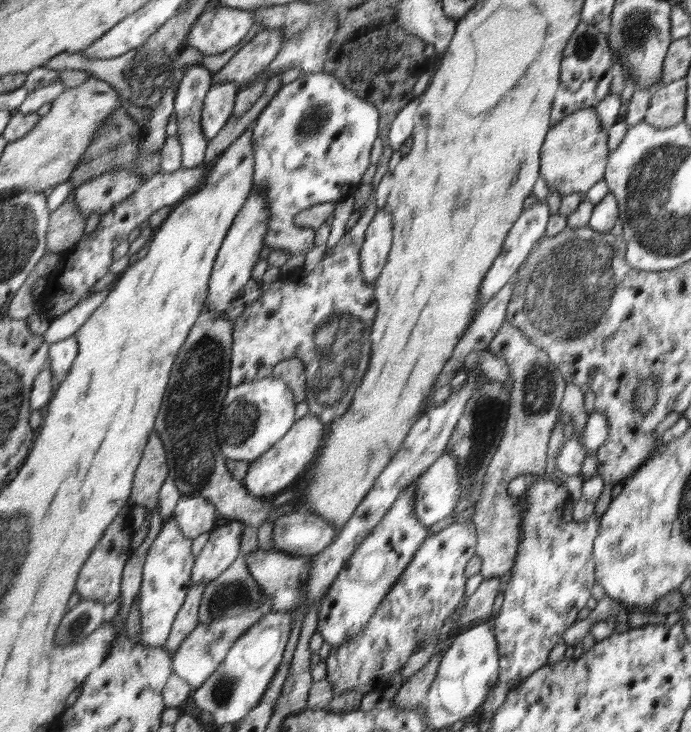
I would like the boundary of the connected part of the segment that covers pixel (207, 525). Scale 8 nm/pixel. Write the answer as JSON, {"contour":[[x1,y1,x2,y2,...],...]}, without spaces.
{"contour":[[182,495,176,504,173,515,179,528,192,539,212,531,216,522,215,506,200,496]]}

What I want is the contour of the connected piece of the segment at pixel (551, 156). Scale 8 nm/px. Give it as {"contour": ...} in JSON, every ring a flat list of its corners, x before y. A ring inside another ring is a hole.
{"contour":[[583,108,551,127,548,144,544,144,544,172,540,172,548,192,556,191,562,197,588,192,596,182,603,180,611,155,609,132,603,128,602,119,594,108]]}

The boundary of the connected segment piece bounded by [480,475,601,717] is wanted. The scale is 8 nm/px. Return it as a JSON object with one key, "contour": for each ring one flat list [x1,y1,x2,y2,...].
{"contour":[[528,476,526,492,518,500,528,504,523,516,523,540,511,578,501,594,501,606,494,618,493,634,499,652,499,681,487,694,480,716,497,713,512,682,523,680,542,668,548,654,592,604,592,587,596,582,595,542,600,519,592,513,588,519,574,520,574,501,566,487,548,476]]}

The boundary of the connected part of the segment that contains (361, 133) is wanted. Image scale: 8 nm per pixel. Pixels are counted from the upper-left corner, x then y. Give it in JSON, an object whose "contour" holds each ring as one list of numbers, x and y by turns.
{"contour":[[331,73,300,74,290,84,280,87,252,125,253,132,256,132,255,188,267,192,270,201,270,226,264,247,272,251,287,250,291,256,298,256,314,246,314,234,294,226,294,217,315,204,336,203,340,198,355,194,370,166,370,152,378,138,378,122,382,121,378,120,378,110,371,101,352,92]]}

